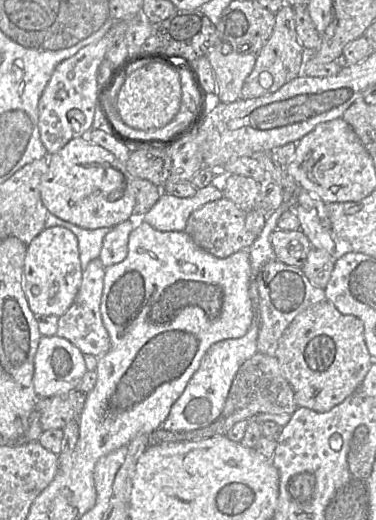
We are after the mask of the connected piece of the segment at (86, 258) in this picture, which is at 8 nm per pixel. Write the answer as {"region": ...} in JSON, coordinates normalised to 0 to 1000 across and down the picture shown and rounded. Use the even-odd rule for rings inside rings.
{"region":[[[128,408],[120,437],[165,435],[189,442],[207,460],[210,494],[218,523],[250,498],[263,496],[271,479],[274,460],[295,442],[287,437],[258,440],[226,440],[186,427],[170,425]]]}

